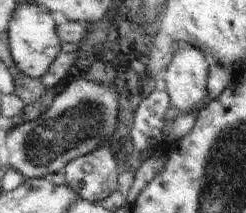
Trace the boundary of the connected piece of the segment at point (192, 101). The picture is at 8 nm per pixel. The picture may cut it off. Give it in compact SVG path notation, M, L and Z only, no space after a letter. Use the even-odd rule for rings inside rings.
M187 44L185 47L172 51L172 60L167 66L161 86L166 89L170 98L170 104L177 108L179 112L193 112L199 110L201 106L206 106L207 102L207 76L209 65L205 54L195 46Z

